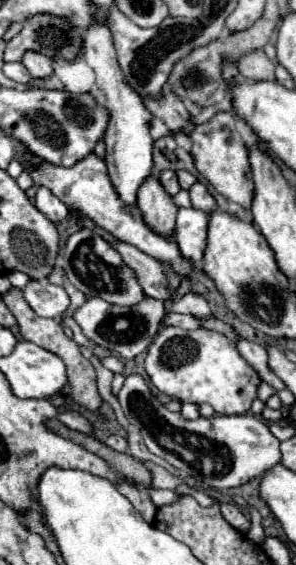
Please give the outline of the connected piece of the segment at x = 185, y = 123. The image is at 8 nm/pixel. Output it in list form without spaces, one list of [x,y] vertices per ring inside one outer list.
[[[163,93],[159,97],[159,101],[147,99],[145,105],[147,105],[147,109],[151,109],[153,115],[161,117],[167,123],[171,133],[189,135],[193,131],[193,127],[195,127],[193,121],[191,121],[191,115],[185,109],[185,105],[173,93]]]

